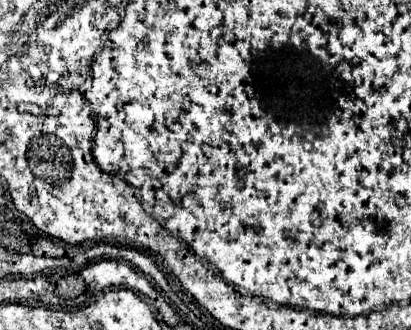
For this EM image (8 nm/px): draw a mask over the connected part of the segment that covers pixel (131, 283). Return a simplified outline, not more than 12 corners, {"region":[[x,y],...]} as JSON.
{"region":[[120,260],[82,270],[86,286],[118,286],[146,294],[160,312],[160,292]]}

